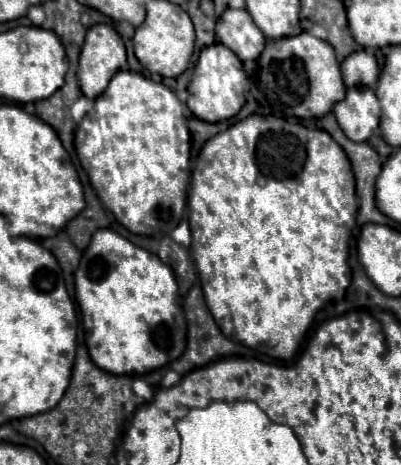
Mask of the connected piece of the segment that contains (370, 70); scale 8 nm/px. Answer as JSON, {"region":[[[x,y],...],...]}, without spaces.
{"region":[[[357,51],[341,63],[341,73],[347,87],[375,87],[379,67],[373,53]]]}

